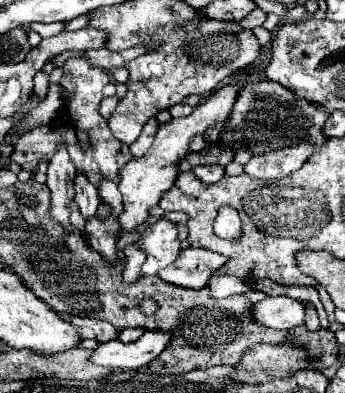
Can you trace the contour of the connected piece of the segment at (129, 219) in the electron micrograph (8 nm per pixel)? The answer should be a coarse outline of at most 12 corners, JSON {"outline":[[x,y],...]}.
{"outline":[[237,85],[159,125],[151,149],[123,167],[125,233],[173,187],[189,139],[225,119]]}

